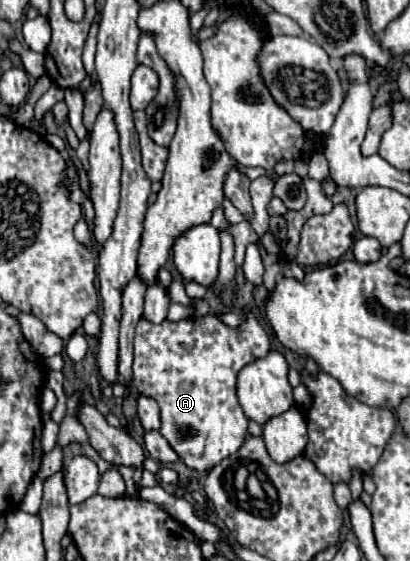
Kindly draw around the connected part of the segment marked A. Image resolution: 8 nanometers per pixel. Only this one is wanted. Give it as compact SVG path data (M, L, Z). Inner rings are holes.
M247 311L243 317L243 325L239 329L227 327L215 315L203 315L195 319L183 321L163 321L159 325L147 321L145 317L139 319L135 325L135 339L133 339L133 383L137 391L145 397L157 401L161 409L161 435L169 441L169 445L181 455L181 461L197 471L207 471L221 463L225 457L233 455L243 441L247 439L247 417L239 407L235 395L235 381L237 373L251 361L265 357L269 351L269 337L259 321Z

